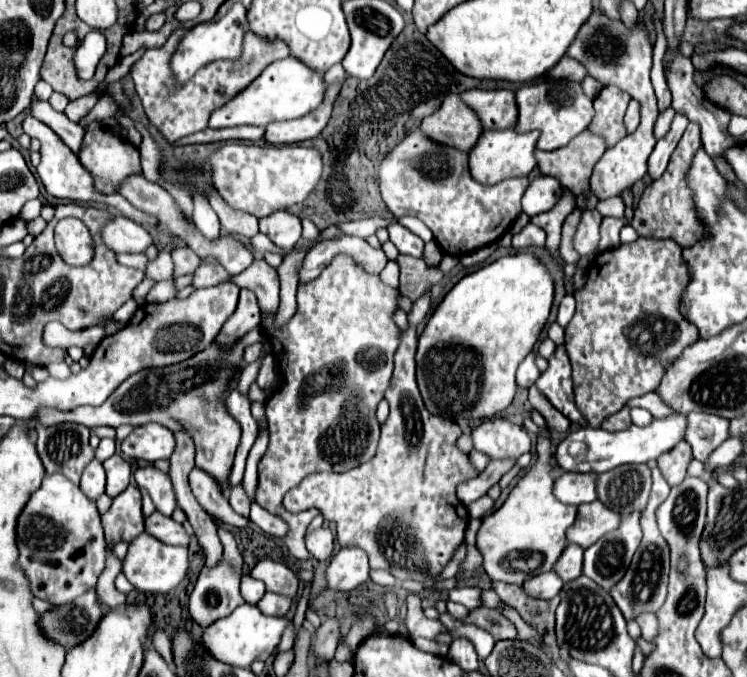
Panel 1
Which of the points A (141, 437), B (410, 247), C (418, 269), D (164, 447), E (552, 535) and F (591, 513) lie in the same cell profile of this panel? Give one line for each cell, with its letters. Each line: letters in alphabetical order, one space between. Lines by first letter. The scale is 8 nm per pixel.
A D
B
C
E
F

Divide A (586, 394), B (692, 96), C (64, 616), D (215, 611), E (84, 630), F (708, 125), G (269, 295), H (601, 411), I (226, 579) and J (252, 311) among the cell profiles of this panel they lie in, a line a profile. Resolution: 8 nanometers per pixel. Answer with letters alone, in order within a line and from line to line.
A H
B F
C E
D I
G
J

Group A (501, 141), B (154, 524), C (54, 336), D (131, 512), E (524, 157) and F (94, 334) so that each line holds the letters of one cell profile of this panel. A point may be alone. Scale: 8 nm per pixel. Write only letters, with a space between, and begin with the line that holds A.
A E
B
C F
D

